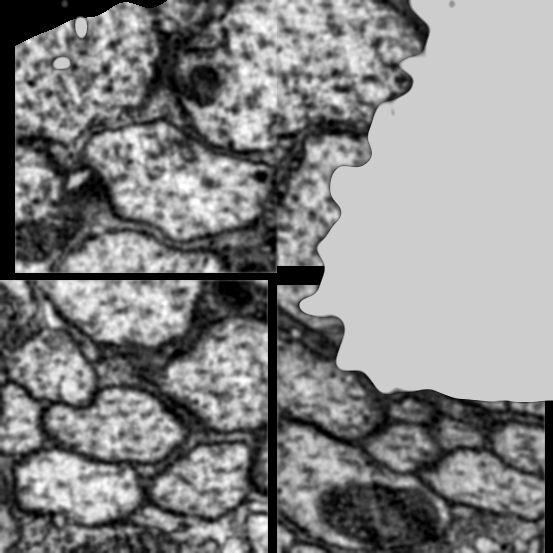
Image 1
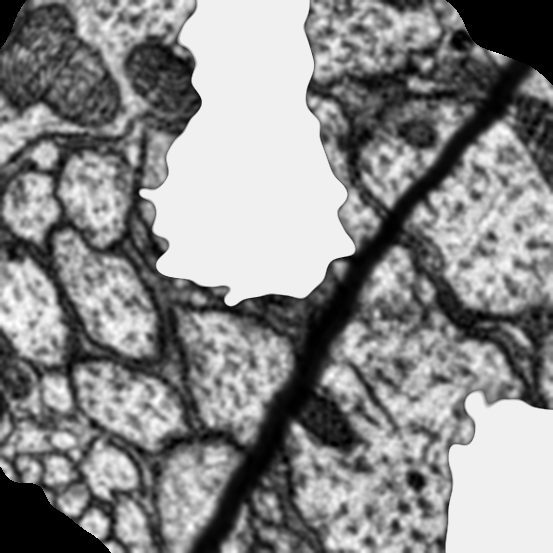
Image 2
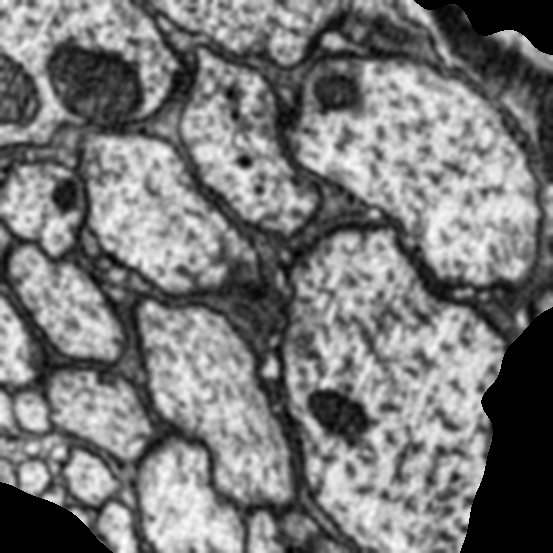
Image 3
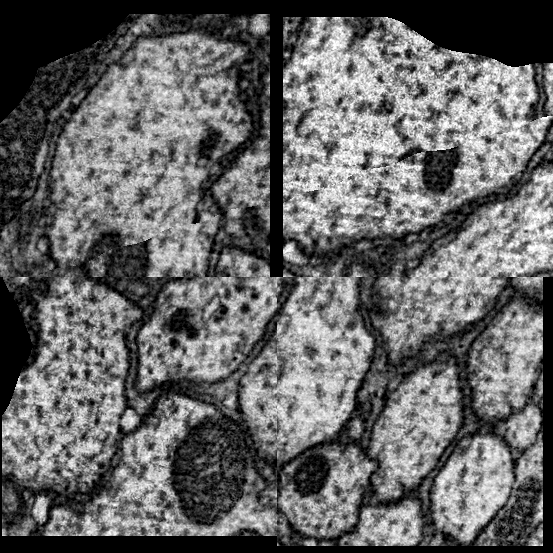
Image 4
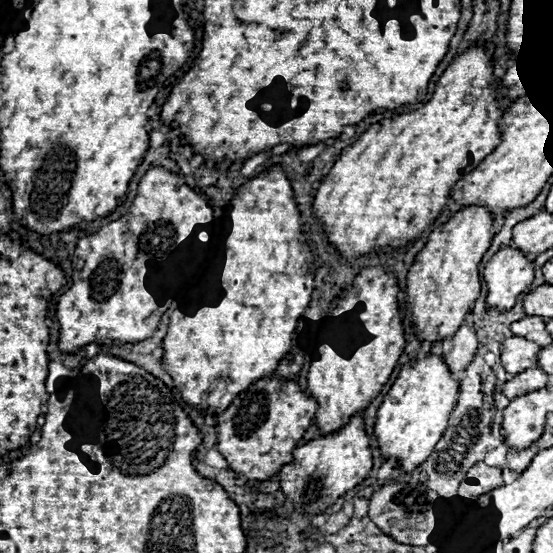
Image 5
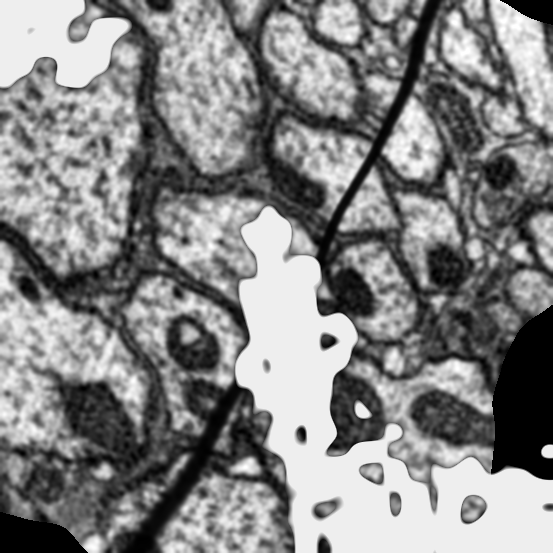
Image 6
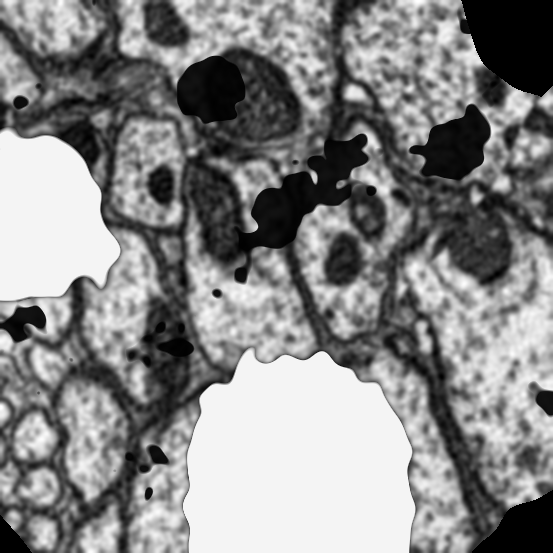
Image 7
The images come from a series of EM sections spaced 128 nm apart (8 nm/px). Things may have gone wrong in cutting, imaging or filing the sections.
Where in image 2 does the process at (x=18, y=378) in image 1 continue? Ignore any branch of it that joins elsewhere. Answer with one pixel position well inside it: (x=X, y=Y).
(x=97, y=207)

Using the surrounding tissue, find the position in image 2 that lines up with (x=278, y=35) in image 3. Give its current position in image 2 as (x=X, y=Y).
(x=369, y=72)

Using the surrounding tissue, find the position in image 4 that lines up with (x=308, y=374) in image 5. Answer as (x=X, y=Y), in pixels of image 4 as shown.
(x=375, y=426)

